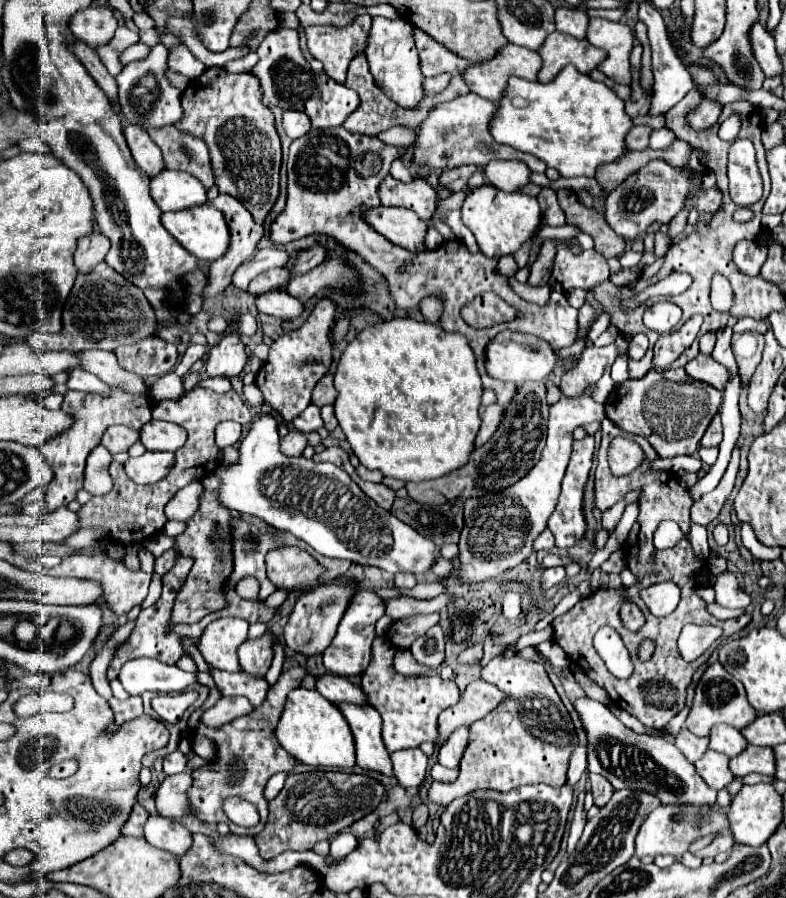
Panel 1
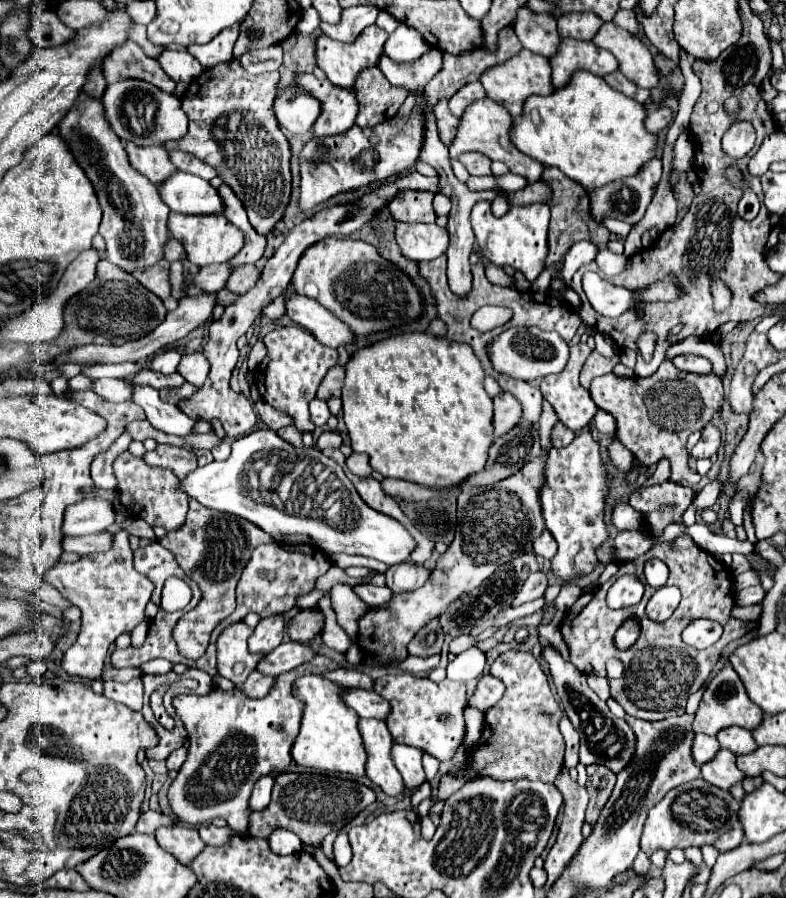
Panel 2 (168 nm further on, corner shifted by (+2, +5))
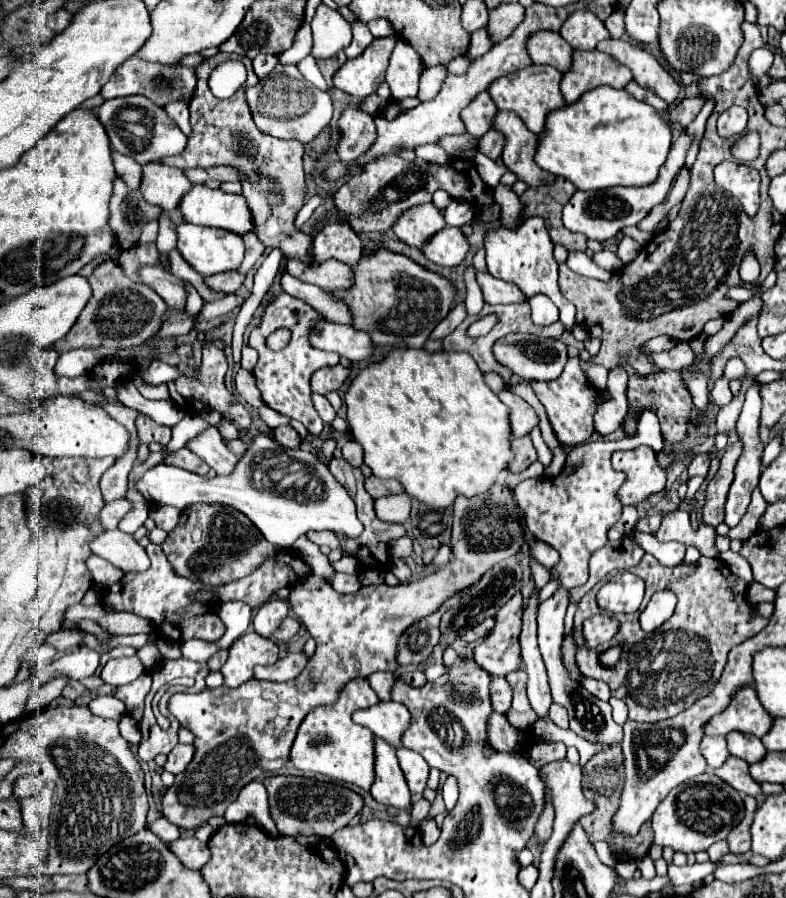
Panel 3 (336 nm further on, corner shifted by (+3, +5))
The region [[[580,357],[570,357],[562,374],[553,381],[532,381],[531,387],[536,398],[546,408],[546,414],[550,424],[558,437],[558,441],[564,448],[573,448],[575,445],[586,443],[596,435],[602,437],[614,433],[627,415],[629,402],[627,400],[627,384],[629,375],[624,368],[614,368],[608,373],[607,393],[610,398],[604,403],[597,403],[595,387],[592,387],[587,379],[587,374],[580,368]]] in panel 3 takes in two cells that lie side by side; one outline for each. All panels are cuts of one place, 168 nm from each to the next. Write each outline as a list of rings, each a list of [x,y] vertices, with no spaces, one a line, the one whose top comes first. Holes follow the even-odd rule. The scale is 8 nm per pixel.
[[[579,356],[570,357],[562,370],[562,374],[553,381],[531,382],[536,398],[546,408],[548,420],[550,420],[558,441],[567,449],[586,443],[595,436],[593,415],[599,403],[595,398],[595,387],[592,387],[588,382],[587,374],[582,372],[580,361]]]
[[[614,368],[608,373],[607,393],[610,398],[597,406],[593,415],[595,435],[602,437],[614,433],[627,415],[627,384],[629,375],[624,368]]]

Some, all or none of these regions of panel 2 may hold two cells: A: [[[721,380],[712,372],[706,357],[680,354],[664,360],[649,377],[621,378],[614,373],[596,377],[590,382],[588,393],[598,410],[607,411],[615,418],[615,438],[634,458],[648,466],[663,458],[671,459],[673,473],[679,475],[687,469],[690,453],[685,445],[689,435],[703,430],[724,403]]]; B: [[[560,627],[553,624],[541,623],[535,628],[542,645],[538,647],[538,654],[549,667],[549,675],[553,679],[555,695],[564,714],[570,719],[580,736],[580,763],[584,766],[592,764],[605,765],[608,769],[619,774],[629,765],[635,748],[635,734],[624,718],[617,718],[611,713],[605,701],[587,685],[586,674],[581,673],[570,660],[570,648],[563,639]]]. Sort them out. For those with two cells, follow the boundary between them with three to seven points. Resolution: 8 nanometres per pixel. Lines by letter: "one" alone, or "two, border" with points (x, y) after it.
A: two, border (670, 360), (680, 370), (698, 373), (712, 372)
B: two, border (543, 642), (552, 644), (569, 660)

